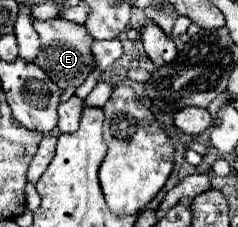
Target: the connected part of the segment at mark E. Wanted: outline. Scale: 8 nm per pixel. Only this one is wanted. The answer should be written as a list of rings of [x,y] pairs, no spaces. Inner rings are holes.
[[[50,19],[50,21],[34,21],[34,29],[42,41],[42,53],[36,57],[36,65],[46,71],[46,75],[64,91],[66,87],[80,87],[90,71],[94,71],[94,55],[90,55],[92,35],[84,25],[78,25],[68,19]]]

